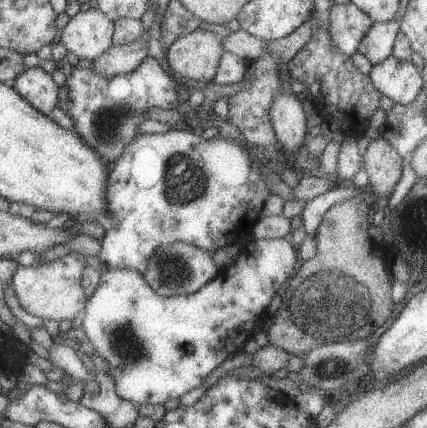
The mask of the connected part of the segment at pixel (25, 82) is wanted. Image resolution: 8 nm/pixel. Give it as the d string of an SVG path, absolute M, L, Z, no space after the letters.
M40 67L28 68L13 85L32 106L48 116L52 116L52 112L60 107L61 86L54 80L52 73Z

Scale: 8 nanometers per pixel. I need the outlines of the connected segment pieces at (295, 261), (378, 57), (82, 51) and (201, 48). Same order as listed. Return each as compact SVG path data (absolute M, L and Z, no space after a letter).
M289 237L274 240L254 238L242 243L238 258L222 268L216 278L199 291L168 298L160 296L139 270L126 267L108 269L101 274L99 287L93 296L87 299L82 326L95 351L108 362L108 373L115 378L120 396L137 406L163 405L167 400L180 398L200 386L227 357L244 352L246 342L259 332L257 323L270 318L268 310L272 298L297 272L300 263L298 250Z
M396 21L373 22L360 41L357 51L375 65L393 54L396 35L400 32Z
M82 9L64 28L62 41L79 59L96 59L113 44L114 22L100 9Z
M194 29L169 46L167 58L170 68L182 76L210 83L224 51L220 35Z

